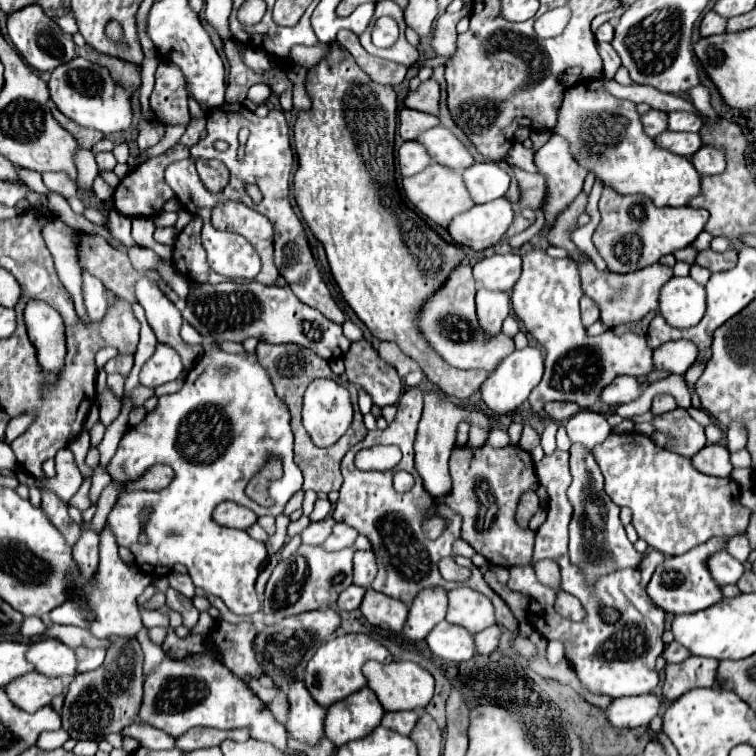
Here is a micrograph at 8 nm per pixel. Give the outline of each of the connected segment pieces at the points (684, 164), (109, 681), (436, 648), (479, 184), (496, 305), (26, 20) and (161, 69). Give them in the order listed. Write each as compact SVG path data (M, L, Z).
M586 79L566 89L554 133L568 139L570 151L580 165L596 173L604 185L612 185L618 193L646 195L658 207L684 207L692 197L700 195L702 175L692 165L692 159L658 147L656 141L644 133L636 105L608 95L602 81Z
M110 637L110 647L106 661L100 669L78 673L66 693L62 715L62 727L74 739L94 741L106 733L120 733L126 725L136 719L136 711L142 701L142 683L144 683L144 653L140 643L132 637Z
M448 621L438 623L426 637L428 647L434 655L446 661L468 661L476 653L474 637L460 625Z
M494 161L474 163L464 171L464 181L474 203L488 203L504 197L510 187L510 175Z
M480 289L476 293L476 309L478 309L478 319L480 325L496 335L502 327L502 321L508 317L510 313L510 295L500 291L488 291L488 289Z
M28 5L18 13L12 13L8 17L8 37L14 43L18 55L36 71L52 71L58 65L64 65L76 57L72 35L64 33L50 17L46 17L40 5Z
M164 59L156 69L156 87L150 95L150 107L166 125L188 125L190 122L184 77L176 65Z

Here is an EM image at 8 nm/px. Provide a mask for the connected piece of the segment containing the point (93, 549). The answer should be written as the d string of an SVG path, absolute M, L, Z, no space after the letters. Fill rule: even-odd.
M82 529L80 539L74 545L74 561L82 573L84 581L92 579L92 573L96 573L98 567L98 545L100 545L100 537L96 531L92 529Z

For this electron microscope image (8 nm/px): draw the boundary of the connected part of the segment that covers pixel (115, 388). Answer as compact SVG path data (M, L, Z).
M108 375L106 387L108 387L118 399L122 399L122 395L124 395L124 377L122 377L122 375Z

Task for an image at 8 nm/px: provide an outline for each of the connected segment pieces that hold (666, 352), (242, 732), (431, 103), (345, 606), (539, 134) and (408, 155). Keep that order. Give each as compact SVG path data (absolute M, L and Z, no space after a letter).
M678 339L678 341L664 343L654 350L654 367L655 370L684 375L696 357L698 357L696 345L692 345L692 341Z
M196 727L196 729L190 729L188 733L176 737L176 747L182 751L196 751L202 747L220 745L224 739L248 741L248 731L246 729L218 731L218 729L210 729L210 727Z
M434 79L424 81L416 91L410 91L406 95L404 105L408 109L438 115L438 109L440 109L440 85Z
M350 585L348 589L344 589L344 591L340 593L340 597L338 597L338 601L336 601L336 607L338 607L340 611L354 611L354 609L358 609L364 593L366 593L366 589L362 589L362 587L358 587L358 585Z
M532 131L530 133L530 139L532 139L532 151L536 153L536 149L540 149L542 145L546 145L548 143L548 139L550 139L550 131Z
M418 141L402 143L398 151L398 161L400 161L400 173L404 177L416 175L432 163L432 159L428 157L428 151L424 151L424 145L420 145Z

